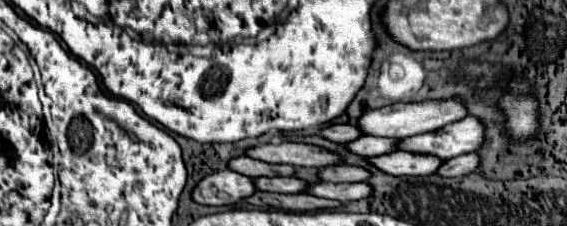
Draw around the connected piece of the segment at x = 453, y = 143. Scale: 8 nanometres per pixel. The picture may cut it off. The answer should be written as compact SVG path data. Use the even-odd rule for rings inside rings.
M467 115L457 123L449 123L447 127L441 127L439 131L407 137L403 139L399 149L451 159L463 153L477 151L485 141L483 131L485 131L483 121L475 115Z

